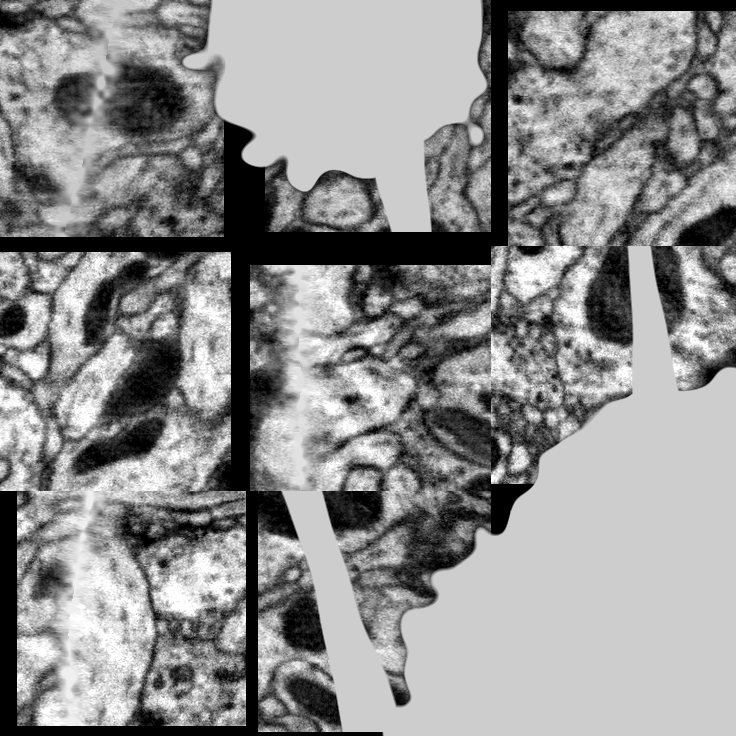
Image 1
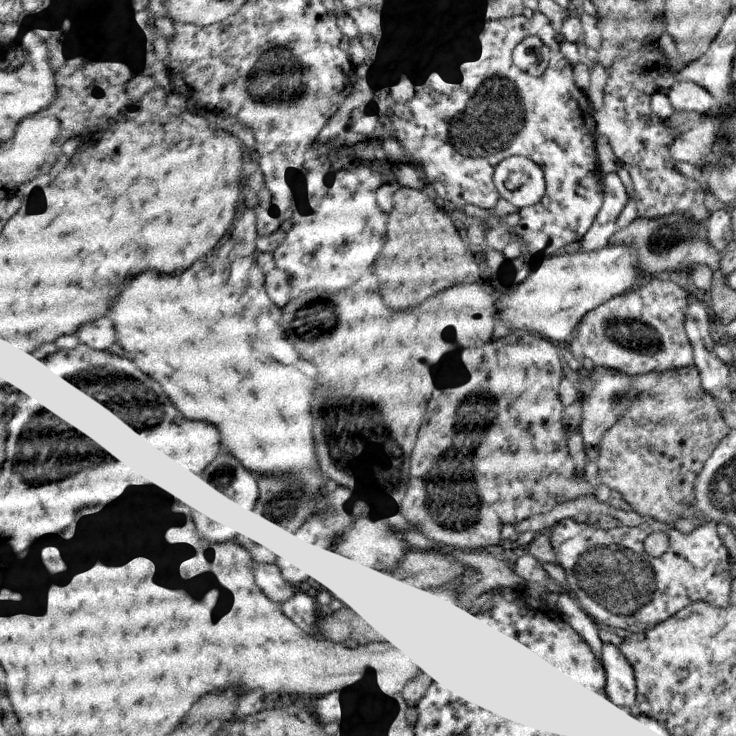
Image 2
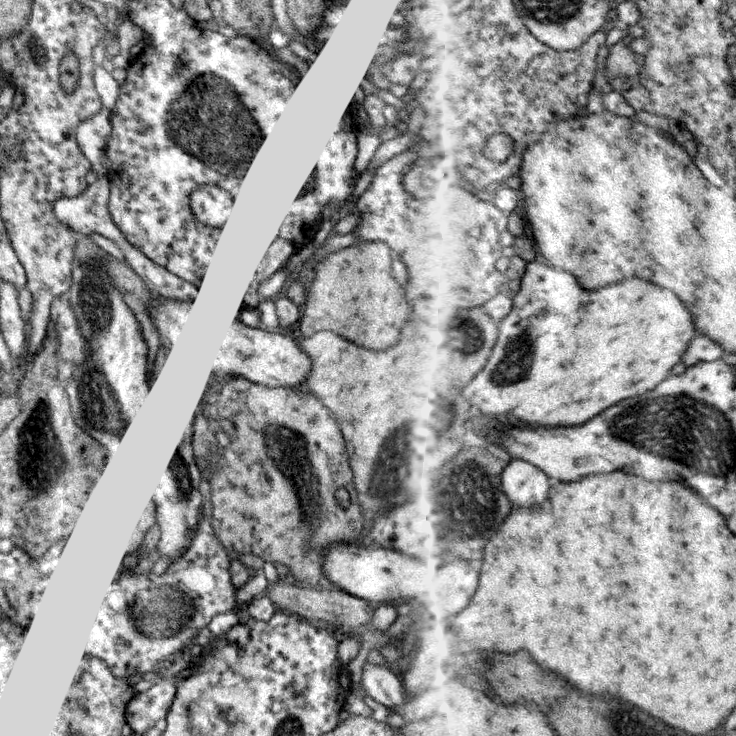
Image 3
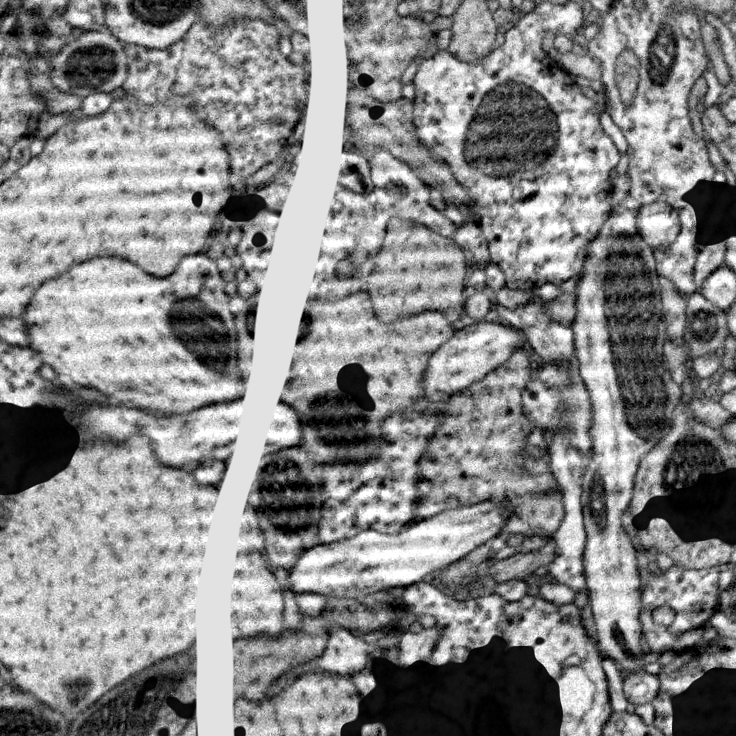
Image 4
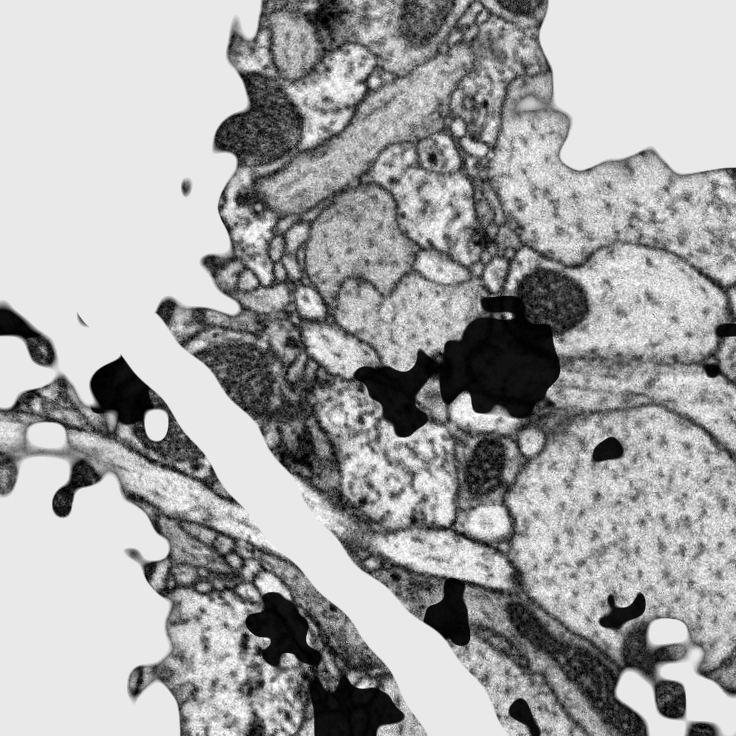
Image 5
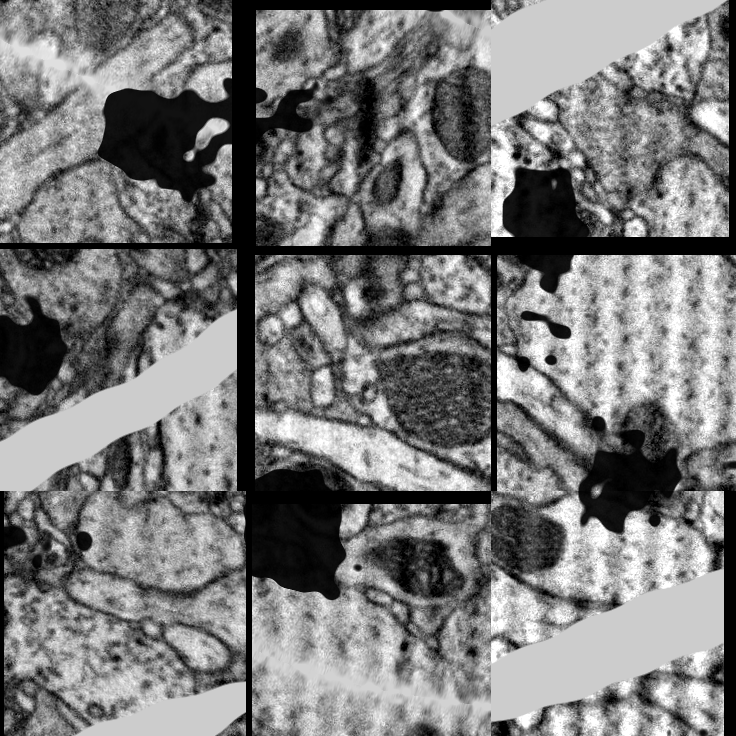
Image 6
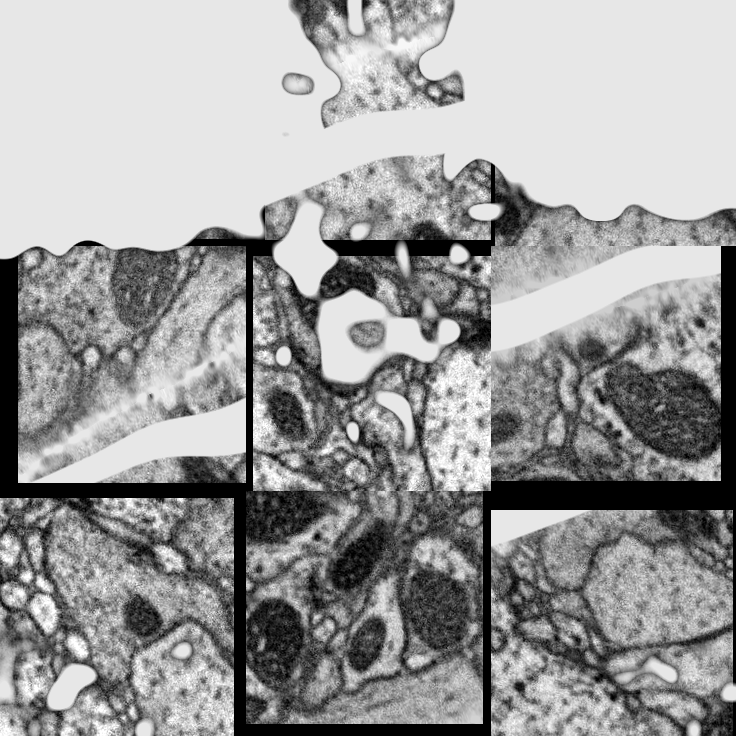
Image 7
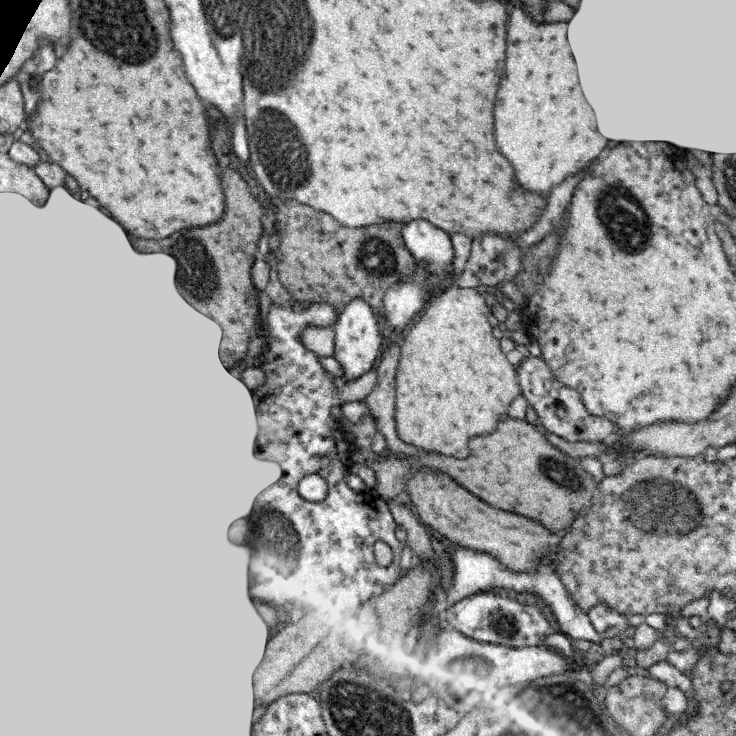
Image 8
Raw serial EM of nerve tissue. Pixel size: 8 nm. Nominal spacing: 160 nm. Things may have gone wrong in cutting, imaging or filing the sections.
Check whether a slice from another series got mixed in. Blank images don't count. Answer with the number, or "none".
1

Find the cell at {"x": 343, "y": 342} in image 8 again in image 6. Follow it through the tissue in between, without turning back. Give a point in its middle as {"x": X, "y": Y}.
{"x": 200, "y": 651}

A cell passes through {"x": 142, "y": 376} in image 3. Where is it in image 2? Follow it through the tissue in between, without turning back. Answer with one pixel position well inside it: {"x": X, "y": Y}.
{"x": 606, "y": 394}

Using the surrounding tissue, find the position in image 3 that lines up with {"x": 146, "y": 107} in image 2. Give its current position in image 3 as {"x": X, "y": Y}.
{"x": 618, "y": 121}

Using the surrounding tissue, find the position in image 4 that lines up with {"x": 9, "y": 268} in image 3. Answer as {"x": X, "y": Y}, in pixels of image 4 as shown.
{"x": 717, "y": 269}

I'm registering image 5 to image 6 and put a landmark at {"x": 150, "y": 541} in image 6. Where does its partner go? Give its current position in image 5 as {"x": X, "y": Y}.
{"x": 408, "y": 305}

